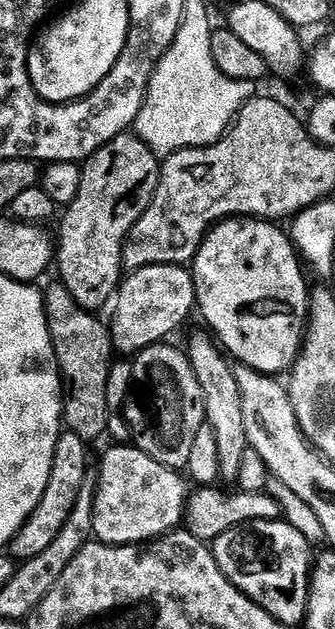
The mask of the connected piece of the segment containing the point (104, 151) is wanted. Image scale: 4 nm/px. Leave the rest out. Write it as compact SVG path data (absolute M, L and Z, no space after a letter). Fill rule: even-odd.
M121 132L114 133L113 137L101 145L92 156L84 159L83 165L81 166L79 192L75 196L75 200L64 211L65 219L61 222L61 239L56 239L55 242L55 270L57 266L58 272L61 273L58 274L59 281L67 288L67 292L71 292L71 296L75 296L75 300L84 310L101 312L101 309L103 309L105 305L108 307L110 303L114 301L115 295L123 281L123 252L125 251L125 242L129 239L131 228L135 228L139 216L143 216L143 212L147 212L147 208L155 196L155 188L159 184L160 175L161 162L159 161L159 156L135 132L129 132L129 134L121 134Z

